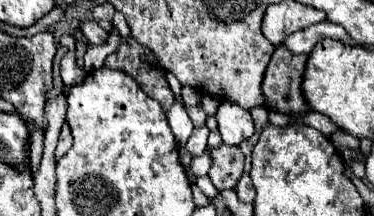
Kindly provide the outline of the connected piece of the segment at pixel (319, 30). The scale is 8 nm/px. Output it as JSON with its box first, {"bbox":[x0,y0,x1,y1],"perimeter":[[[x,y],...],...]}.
{"bbox":[283,22,355,54],"perimeter":[[[321,22],[321,24],[313,24],[301,32],[295,32],[293,36],[289,36],[283,44],[295,52],[295,54],[309,54],[311,48],[323,40],[323,38],[333,38],[333,40],[339,40],[343,42],[345,46],[355,46],[355,40],[339,26],[339,24],[333,24],[333,22]]]}

